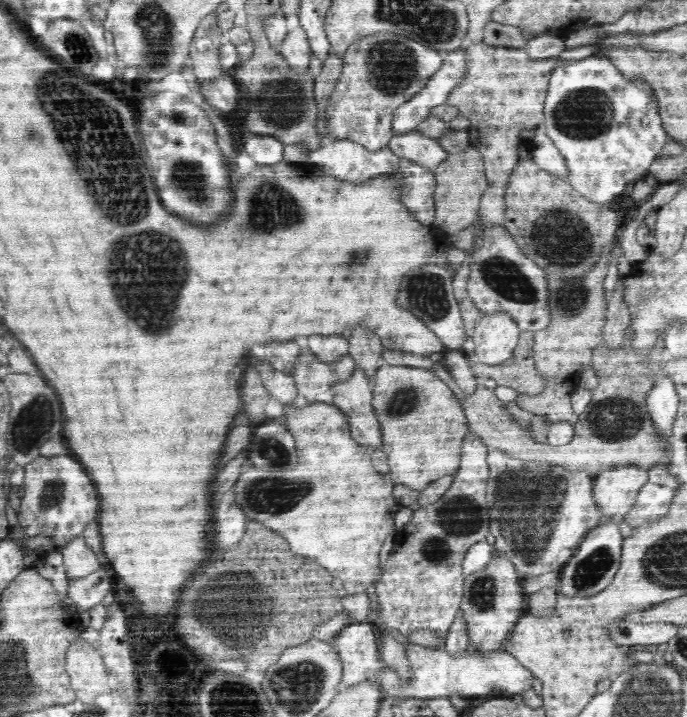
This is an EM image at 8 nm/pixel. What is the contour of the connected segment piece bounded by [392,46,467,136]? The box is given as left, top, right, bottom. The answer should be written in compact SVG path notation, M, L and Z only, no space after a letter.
M465 46L448 53L426 87L404 102L394 111L392 132L395 135L408 134L417 130L417 126L431 114L431 110L439 104L446 103L448 95L460 86L466 68Z

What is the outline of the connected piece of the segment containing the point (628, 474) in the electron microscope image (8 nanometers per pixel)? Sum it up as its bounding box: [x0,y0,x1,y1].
[592,465,648,516]

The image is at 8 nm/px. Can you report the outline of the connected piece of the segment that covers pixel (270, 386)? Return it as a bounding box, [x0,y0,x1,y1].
[252,358,297,407]

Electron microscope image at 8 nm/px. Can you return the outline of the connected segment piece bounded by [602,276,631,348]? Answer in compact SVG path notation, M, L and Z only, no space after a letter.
M624 276L617 280L614 294L607 301L606 323L602 332L603 342L609 348L618 348L624 340L624 332L629 327L631 310L624 301Z

